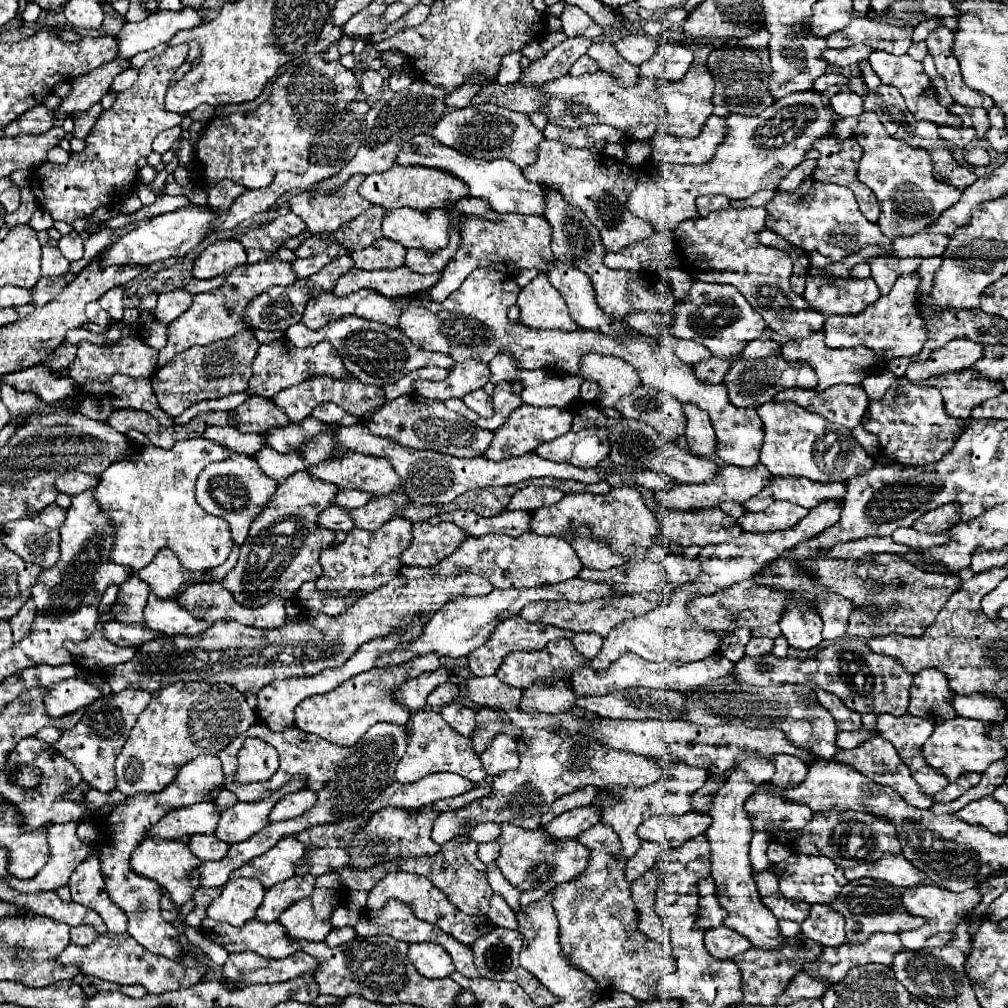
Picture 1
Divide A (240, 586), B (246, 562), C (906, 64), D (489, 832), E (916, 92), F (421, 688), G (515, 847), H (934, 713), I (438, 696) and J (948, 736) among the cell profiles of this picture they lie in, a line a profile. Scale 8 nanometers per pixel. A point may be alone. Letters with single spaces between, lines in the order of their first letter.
A B
C E
D
F
G
H
I
J

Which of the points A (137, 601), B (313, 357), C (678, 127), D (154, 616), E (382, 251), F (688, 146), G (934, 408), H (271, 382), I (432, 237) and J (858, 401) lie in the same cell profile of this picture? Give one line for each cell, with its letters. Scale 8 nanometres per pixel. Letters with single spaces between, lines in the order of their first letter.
A
B H
C
D
E
F
G
I
J

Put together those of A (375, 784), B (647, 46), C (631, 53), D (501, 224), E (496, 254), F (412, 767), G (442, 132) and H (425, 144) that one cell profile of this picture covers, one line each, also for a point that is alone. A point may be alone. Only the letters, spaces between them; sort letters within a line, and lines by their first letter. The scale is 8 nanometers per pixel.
A
B C
D E
F
G
H

